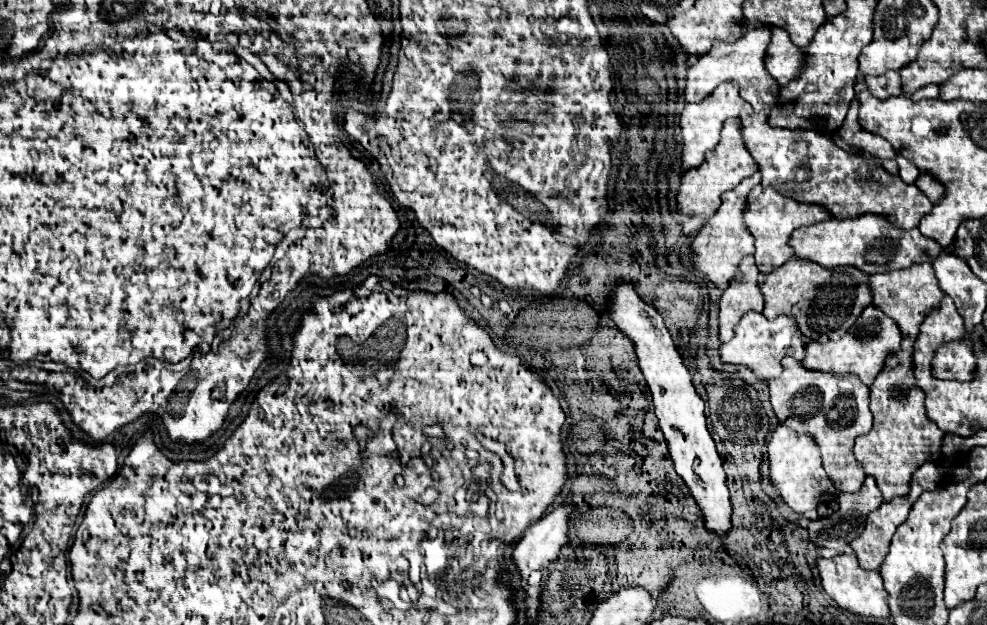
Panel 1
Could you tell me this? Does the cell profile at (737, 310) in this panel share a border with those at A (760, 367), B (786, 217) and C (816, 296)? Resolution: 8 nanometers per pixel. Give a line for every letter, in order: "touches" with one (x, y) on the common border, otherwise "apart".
A: touches (739, 322)
B: touches (755, 264)
C: touches (761, 292)

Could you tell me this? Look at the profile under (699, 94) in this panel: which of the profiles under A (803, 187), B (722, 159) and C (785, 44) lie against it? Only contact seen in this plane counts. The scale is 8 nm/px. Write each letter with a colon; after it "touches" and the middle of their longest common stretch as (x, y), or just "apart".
A: touches (761, 111)
B: apart
C: touches (764, 60)

